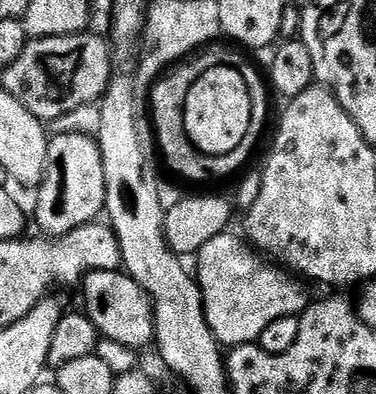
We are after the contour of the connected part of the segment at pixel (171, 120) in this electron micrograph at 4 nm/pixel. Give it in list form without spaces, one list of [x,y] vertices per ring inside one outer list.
[[[188,58],[169,67],[163,73],[165,76],[157,82],[156,89],[152,92],[152,124],[156,127],[156,140],[160,143],[160,152],[164,155],[169,170],[177,172],[184,180],[193,180],[196,184],[204,184],[207,180],[224,180],[227,176],[234,175],[247,162],[249,145],[242,143],[234,150],[230,150],[230,154],[208,156],[206,153],[198,151],[190,142],[184,125],[186,94],[188,88],[194,86],[196,77],[201,76],[206,67],[205,61],[194,59]]]

